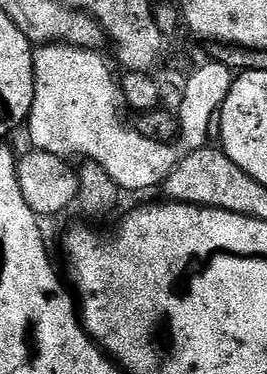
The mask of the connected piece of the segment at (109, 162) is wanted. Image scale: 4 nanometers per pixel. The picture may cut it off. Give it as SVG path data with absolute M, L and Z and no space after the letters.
M46 44L33 53L33 76L35 78L35 101L49 100L49 141L43 144L44 151L74 158L83 156L86 161L93 161L114 179L121 190L145 192L148 188L164 185L165 179L177 166L179 152L173 144L160 144L151 138L141 136L136 130L125 129L121 116L117 113L116 99L101 100L101 67L105 60L97 50L72 48L70 44Z

